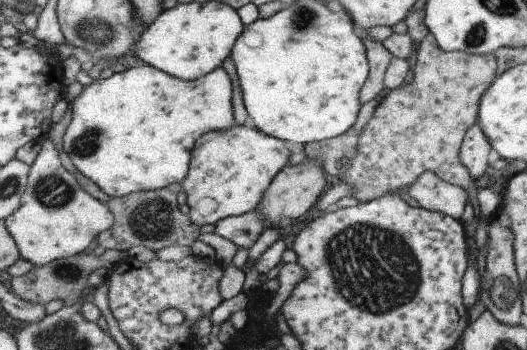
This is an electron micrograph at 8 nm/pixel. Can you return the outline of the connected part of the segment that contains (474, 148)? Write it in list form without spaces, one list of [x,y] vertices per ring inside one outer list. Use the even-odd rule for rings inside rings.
[[[477,123],[466,136],[462,148],[462,159],[476,178],[483,176],[496,156],[491,139],[487,136],[481,123]]]

